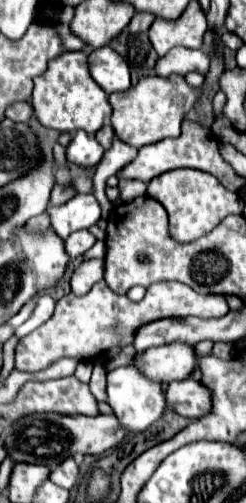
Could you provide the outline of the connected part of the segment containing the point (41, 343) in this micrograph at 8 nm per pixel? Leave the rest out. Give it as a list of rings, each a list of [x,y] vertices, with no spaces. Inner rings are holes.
[[[98,281],[84,297],[76,297],[74,293],[64,295],[56,303],[54,315],[44,325],[20,339],[16,347],[16,365],[22,371],[42,371],[62,357],[94,361],[96,357],[112,349],[112,345],[131,345],[135,332],[152,321],[188,315],[224,317],[228,311],[230,307],[222,295],[202,295],[178,281],[160,281],[150,285],[146,297],[138,303],[130,301],[126,295],[114,293],[106,285],[106,281]]]

